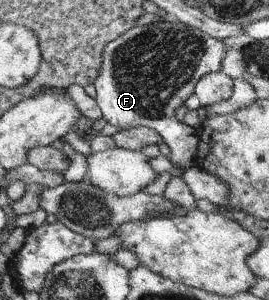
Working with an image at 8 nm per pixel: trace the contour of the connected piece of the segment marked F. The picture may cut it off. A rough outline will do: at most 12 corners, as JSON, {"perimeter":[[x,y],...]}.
{"perimeter":[[176,19],[103,49],[103,118],[200,165],[175,110],[221,70],[223,41]]}

